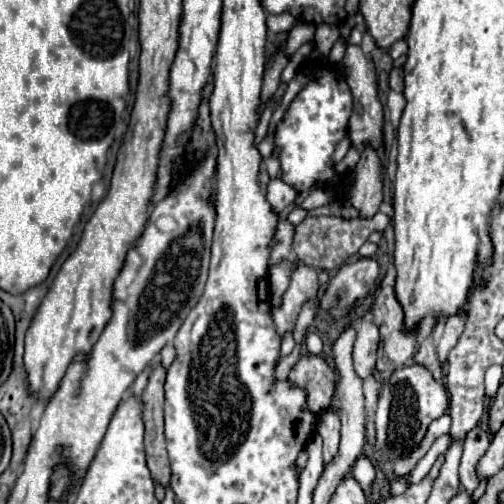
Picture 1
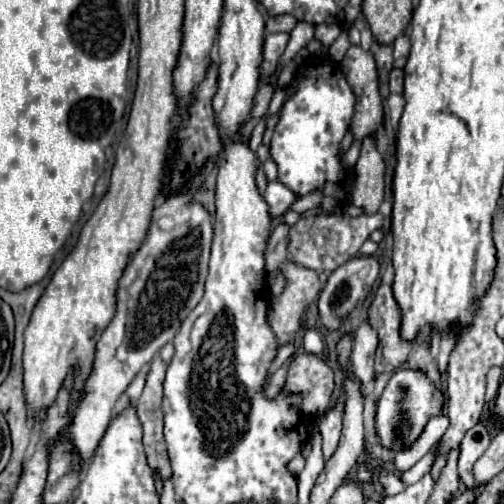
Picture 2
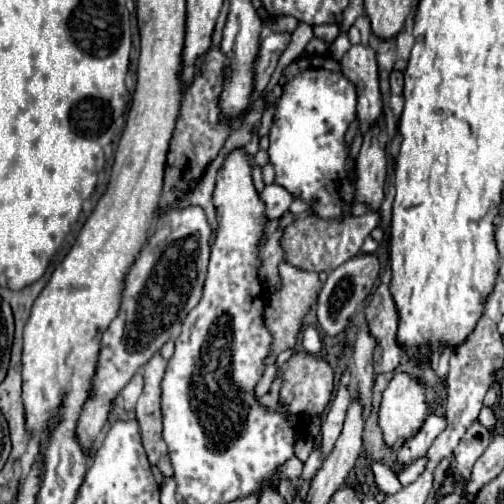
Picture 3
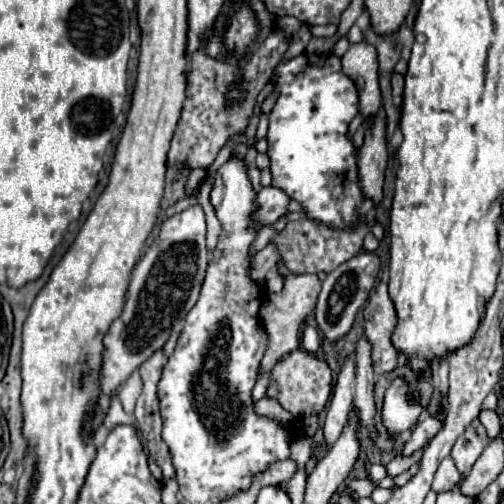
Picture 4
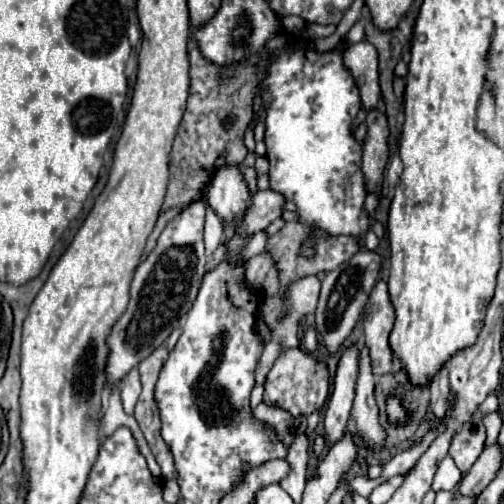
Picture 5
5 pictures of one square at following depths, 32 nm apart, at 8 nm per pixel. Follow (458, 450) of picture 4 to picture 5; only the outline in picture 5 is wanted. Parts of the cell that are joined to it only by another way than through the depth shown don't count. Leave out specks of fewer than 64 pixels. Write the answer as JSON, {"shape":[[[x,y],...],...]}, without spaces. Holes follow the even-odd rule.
{"shape":[[[490,394],[480,408],[472,414],[472,420],[460,428],[460,432],[452,438],[450,444],[450,456],[454,458],[456,466],[460,468],[462,474],[470,470],[470,466],[476,462],[476,458],[484,450],[484,440],[486,440],[486,428],[484,428],[484,416],[498,410],[498,398]]]}

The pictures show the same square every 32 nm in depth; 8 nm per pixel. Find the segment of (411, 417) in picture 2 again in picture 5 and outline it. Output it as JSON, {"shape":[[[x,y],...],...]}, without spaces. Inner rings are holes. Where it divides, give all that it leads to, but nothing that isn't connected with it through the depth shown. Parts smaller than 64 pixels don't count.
{"shape":[[[396,396],[388,398],[388,418],[394,422],[400,422],[400,424],[404,424],[408,420],[408,412],[400,404],[400,398],[396,398]]]}

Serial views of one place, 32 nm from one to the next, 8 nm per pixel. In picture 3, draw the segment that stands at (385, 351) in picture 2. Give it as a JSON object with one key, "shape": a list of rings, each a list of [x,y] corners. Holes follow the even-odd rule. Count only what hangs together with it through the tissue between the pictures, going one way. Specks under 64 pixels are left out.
{"shape":[[[384,274],[370,298],[370,304],[364,310],[368,332],[376,340],[376,364],[374,364],[376,374],[394,372],[402,356],[406,356],[406,350],[396,342],[398,312],[388,286],[390,286],[390,274]]]}

